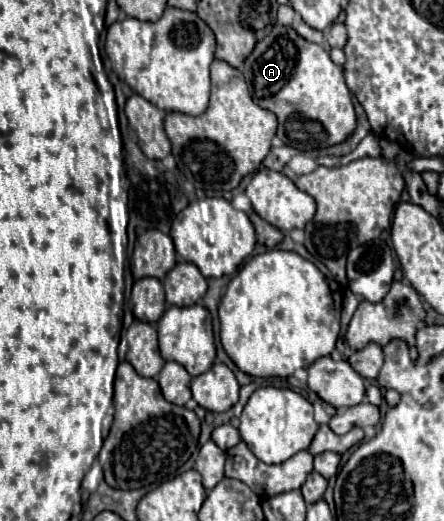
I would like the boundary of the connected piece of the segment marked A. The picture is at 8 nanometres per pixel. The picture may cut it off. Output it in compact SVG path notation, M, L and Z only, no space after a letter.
M276 25L242 65L256 105L278 117L278 137L284 145L312 151L344 143L356 129L356 115L342 67L316 43L304 41L292 27Z

